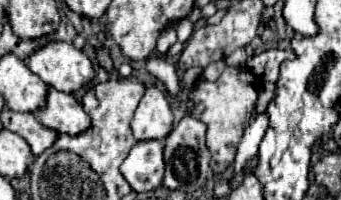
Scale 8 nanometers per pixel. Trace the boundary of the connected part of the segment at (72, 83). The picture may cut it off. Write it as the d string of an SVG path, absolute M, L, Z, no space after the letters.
M48 42L28 56L28 68L48 86L68 94L94 80L92 62L70 42Z

